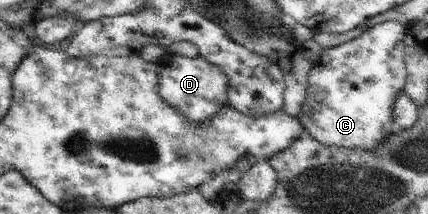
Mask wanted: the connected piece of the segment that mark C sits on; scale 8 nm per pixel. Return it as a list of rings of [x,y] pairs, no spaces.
[[[386,21],[360,36],[327,48],[310,69],[309,87],[298,120],[312,138],[328,146],[377,151],[381,144],[398,133],[395,102],[405,90],[408,78],[404,35],[407,25]]]

